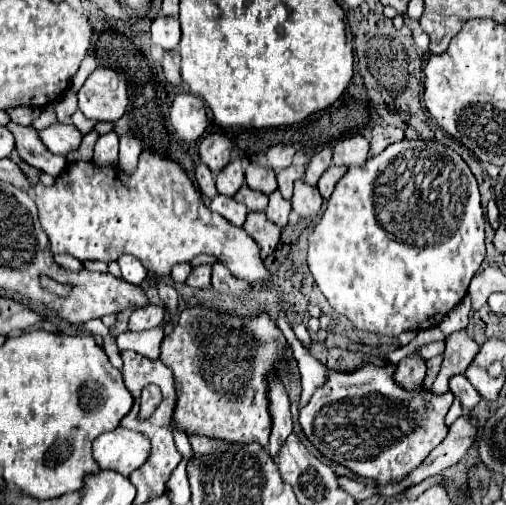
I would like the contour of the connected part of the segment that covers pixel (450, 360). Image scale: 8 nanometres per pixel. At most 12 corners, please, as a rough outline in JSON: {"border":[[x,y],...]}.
{"border":[[467,330],[445,338],[441,370],[431,386],[447,392],[447,380],[465,374],[479,346]]}

